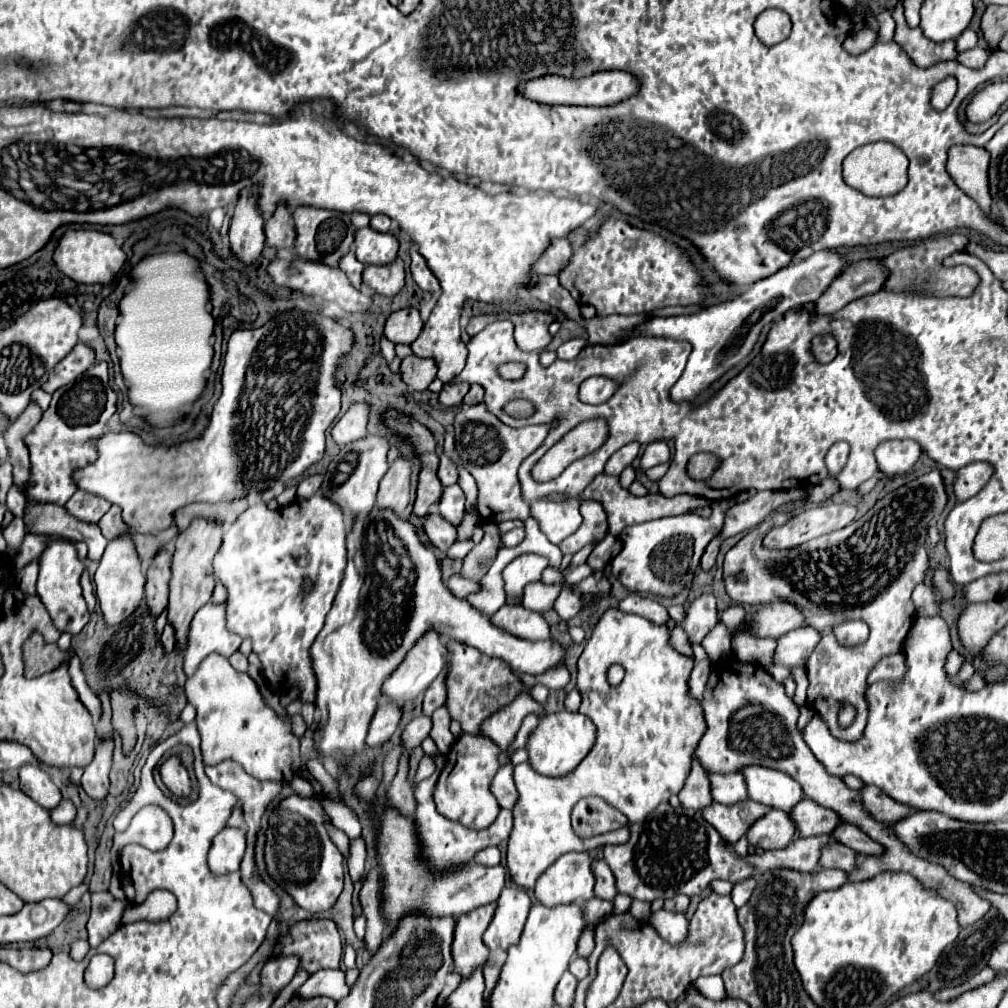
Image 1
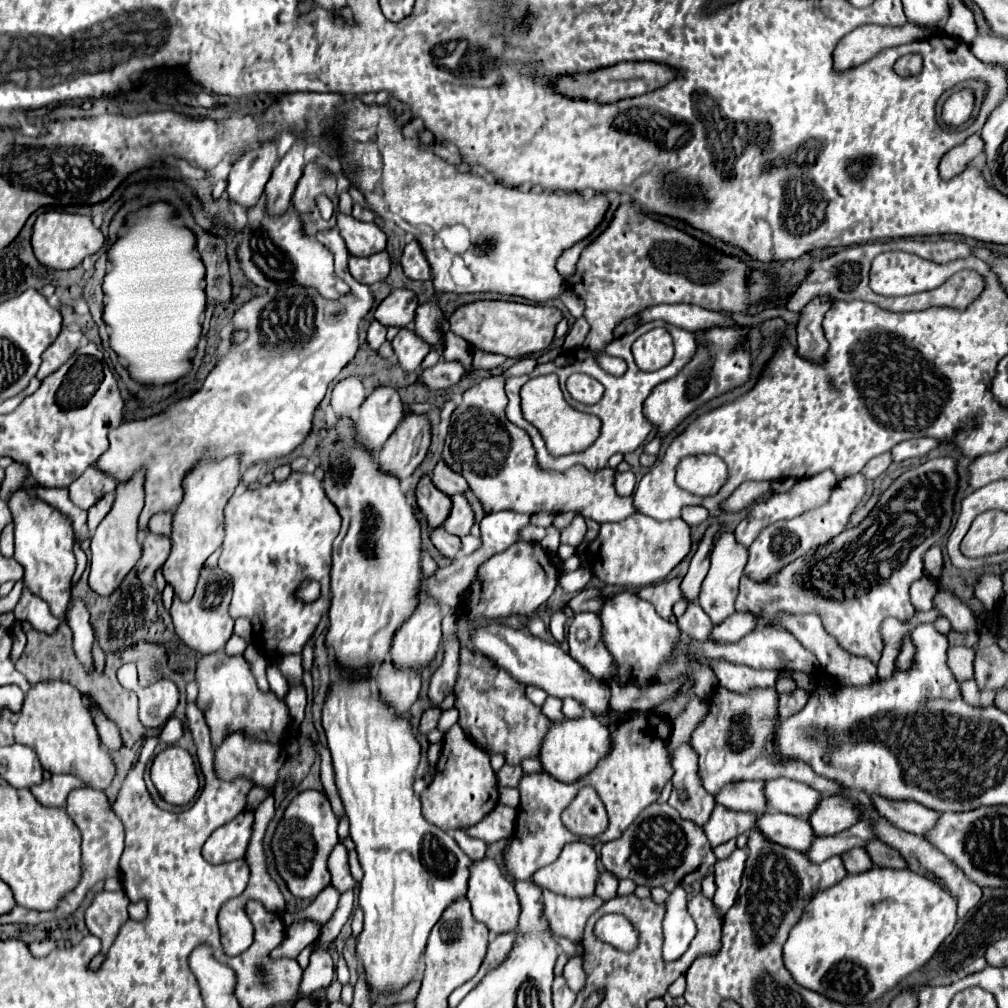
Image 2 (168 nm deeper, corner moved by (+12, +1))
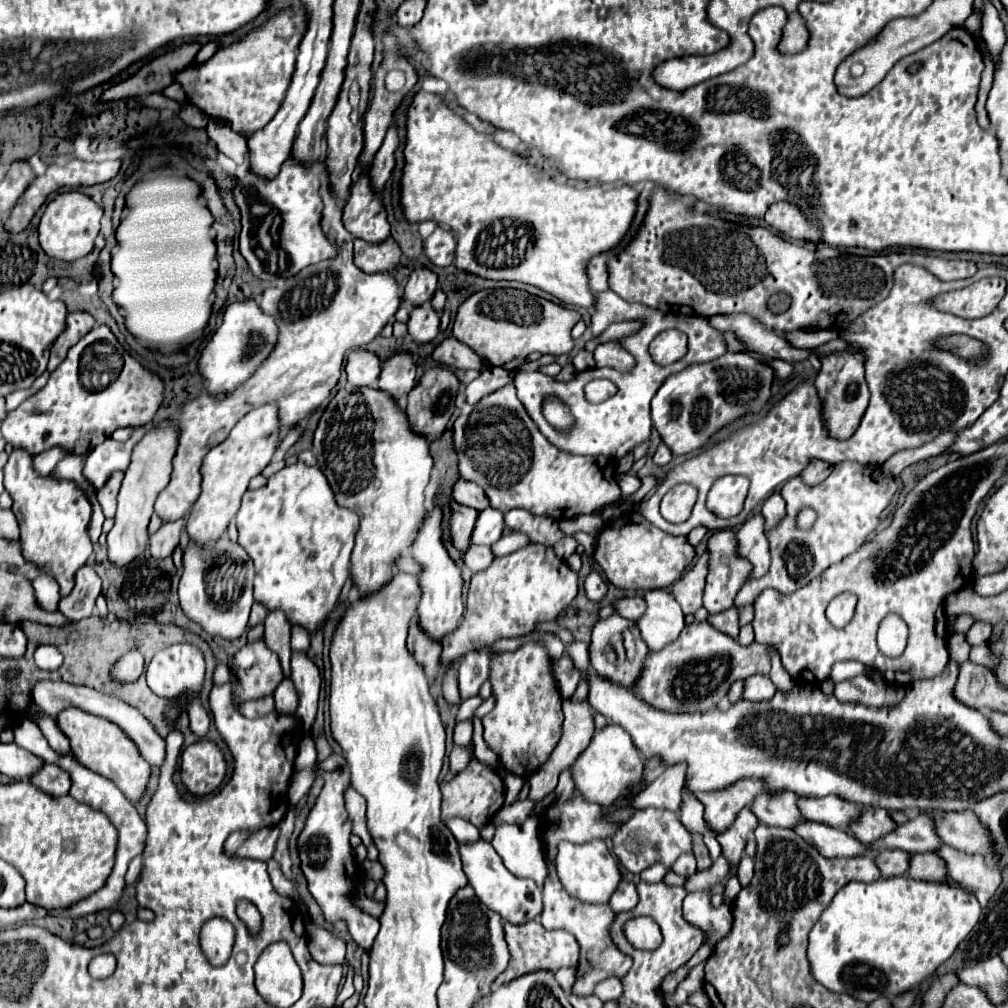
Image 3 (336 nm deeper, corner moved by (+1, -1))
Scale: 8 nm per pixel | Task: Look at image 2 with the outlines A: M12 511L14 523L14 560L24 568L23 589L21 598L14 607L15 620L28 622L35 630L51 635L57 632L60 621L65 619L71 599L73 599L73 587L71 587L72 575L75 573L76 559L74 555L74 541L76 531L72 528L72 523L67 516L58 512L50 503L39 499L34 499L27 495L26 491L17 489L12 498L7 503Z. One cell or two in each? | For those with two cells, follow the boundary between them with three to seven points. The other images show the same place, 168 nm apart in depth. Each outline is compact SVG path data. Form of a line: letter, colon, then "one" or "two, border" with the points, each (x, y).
A: two, border (25, 589), (29, 589), (39, 597), (49, 608), (50, 614), (61, 620)

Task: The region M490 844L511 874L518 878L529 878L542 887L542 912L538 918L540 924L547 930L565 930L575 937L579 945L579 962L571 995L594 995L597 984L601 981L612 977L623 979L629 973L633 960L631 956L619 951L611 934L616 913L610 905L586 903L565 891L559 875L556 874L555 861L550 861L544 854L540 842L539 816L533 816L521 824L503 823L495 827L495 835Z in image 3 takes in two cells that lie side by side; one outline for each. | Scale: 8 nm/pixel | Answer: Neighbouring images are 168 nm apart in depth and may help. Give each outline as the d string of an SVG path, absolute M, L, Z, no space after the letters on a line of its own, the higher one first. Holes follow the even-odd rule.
M539 816L521 824L503 823L495 827L490 844L511 874L529 878L539 887L544 886L549 869L540 842Z
M545 858L549 875L542 886L542 912L538 920L547 930L565 930L575 937L579 945L579 962L576 969L576 980L570 993L578 997L594 995L597 984L606 978L623 979L633 964L631 956L619 951L613 942L611 928L616 913L610 905L595 905L572 897L563 887L556 874L555 861Z

